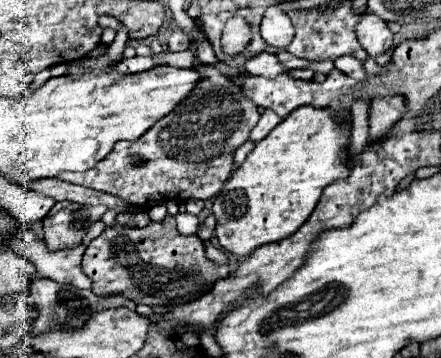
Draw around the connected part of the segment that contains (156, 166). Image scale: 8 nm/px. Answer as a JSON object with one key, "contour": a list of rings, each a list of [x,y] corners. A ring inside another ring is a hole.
{"contour":[[[212,68],[210,72],[202,72],[202,76],[216,78],[200,80],[192,92],[210,94],[190,94],[186,100],[182,100],[170,114],[158,120],[166,128],[158,128],[158,132],[156,128],[150,128],[134,142],[118,142],[114,150],[96,164],[96,168],[84,174],[62,172],[58,178],[92,190],[108,192],[128,200],[130,204],[148,208],[170,198],[208,200],[218,194],[234,170],[232,158],[236,148],[248,140],[250,130],[256,126],[260,114],[258,106],[252,104],[244,96],[244,92],[240,92],[240,86],[228,76],[220,74],[216,68]],[[186,104],[202,106],[188,108]]]}

